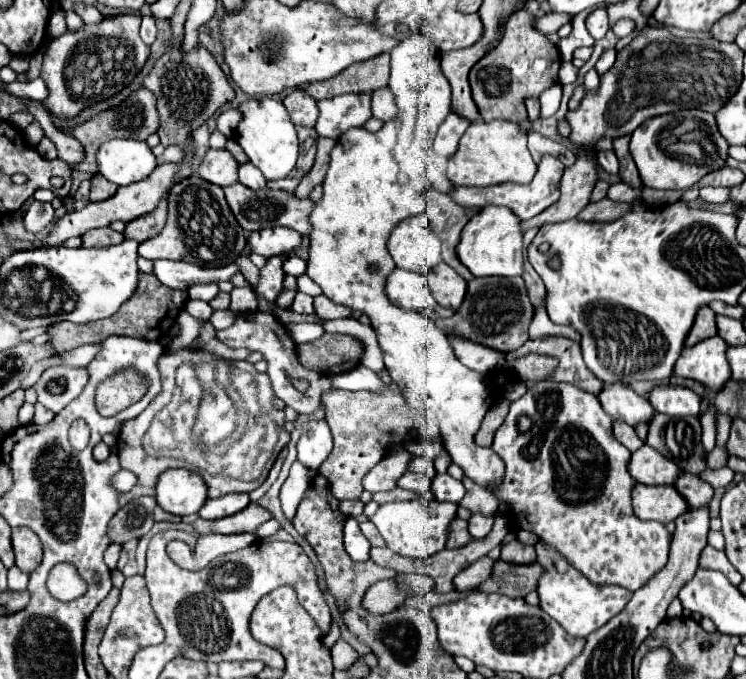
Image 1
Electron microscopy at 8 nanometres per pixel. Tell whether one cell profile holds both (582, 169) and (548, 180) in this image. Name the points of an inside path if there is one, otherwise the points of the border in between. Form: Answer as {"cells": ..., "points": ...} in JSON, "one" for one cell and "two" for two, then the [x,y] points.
{"cells":"two","points":[[522,221],[534,218],[559,200],[561,197],[561,178],[566,168]]}

